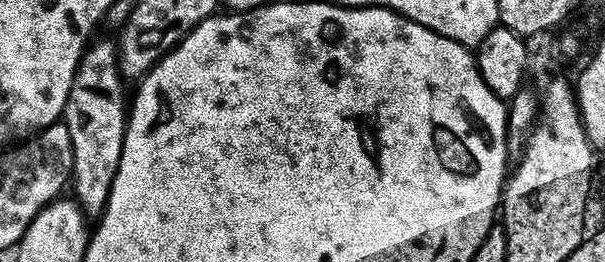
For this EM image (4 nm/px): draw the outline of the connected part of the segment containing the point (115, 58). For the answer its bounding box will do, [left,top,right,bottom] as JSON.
[61,39,128,217]

